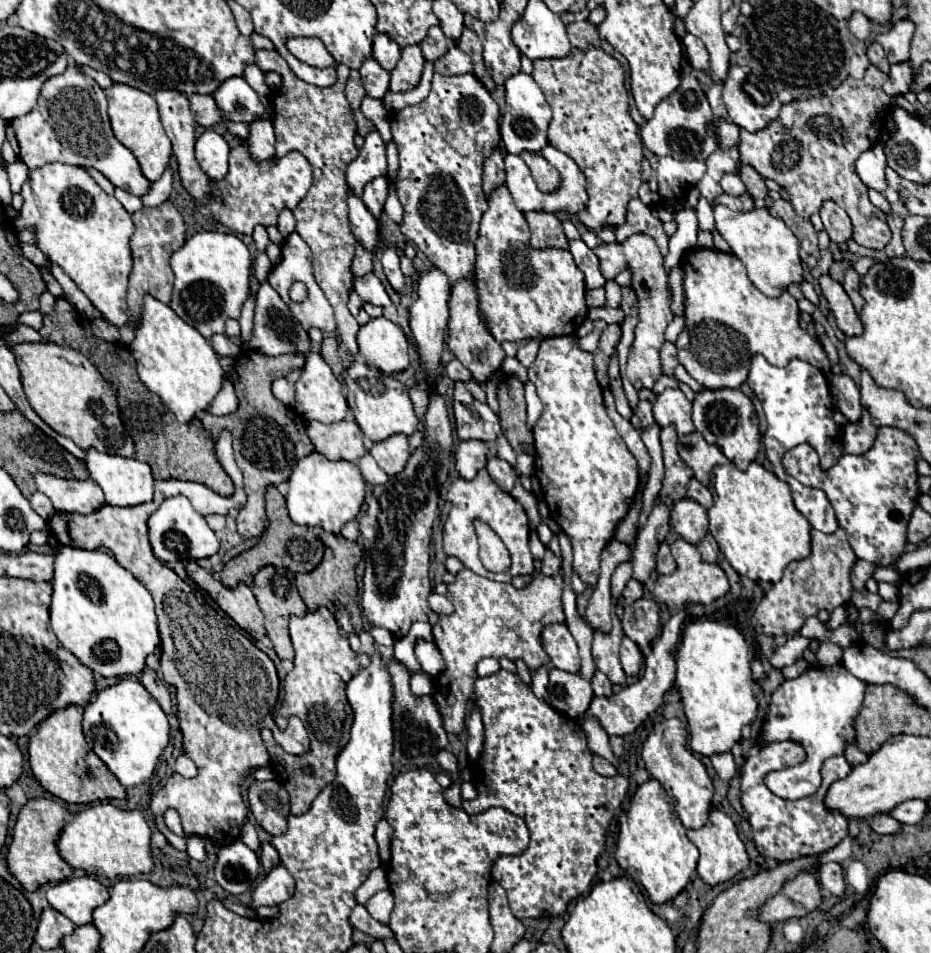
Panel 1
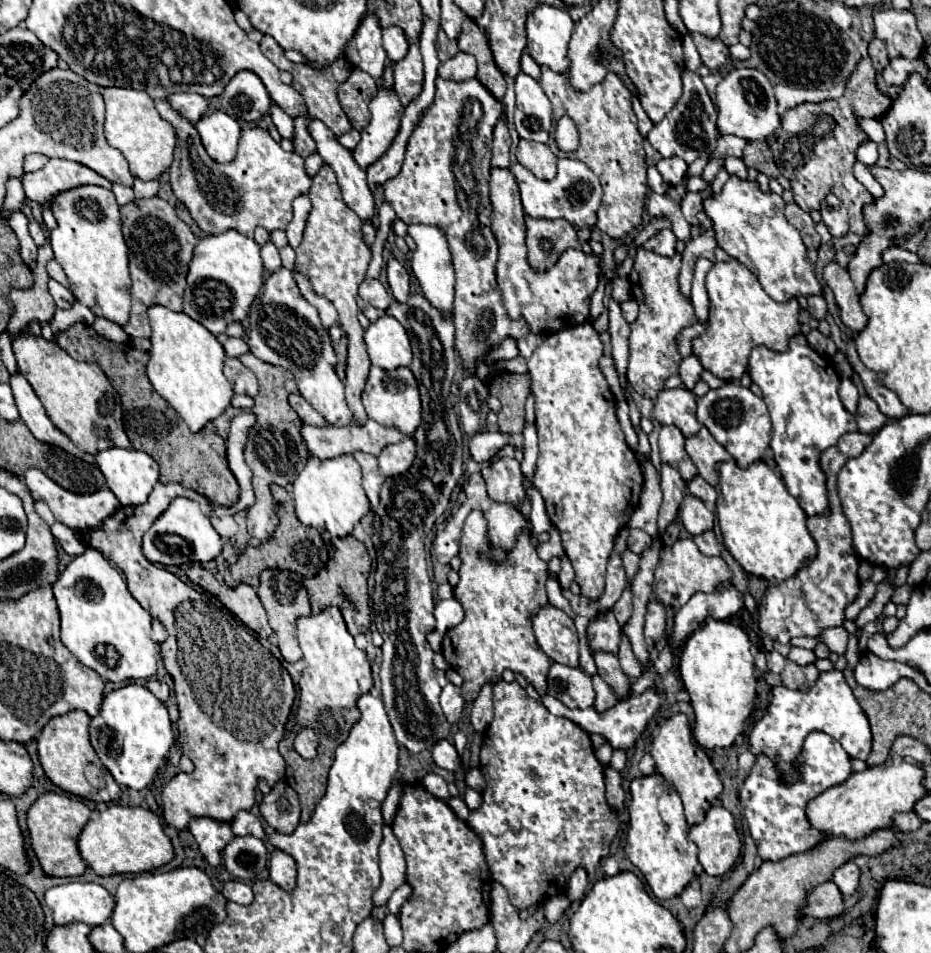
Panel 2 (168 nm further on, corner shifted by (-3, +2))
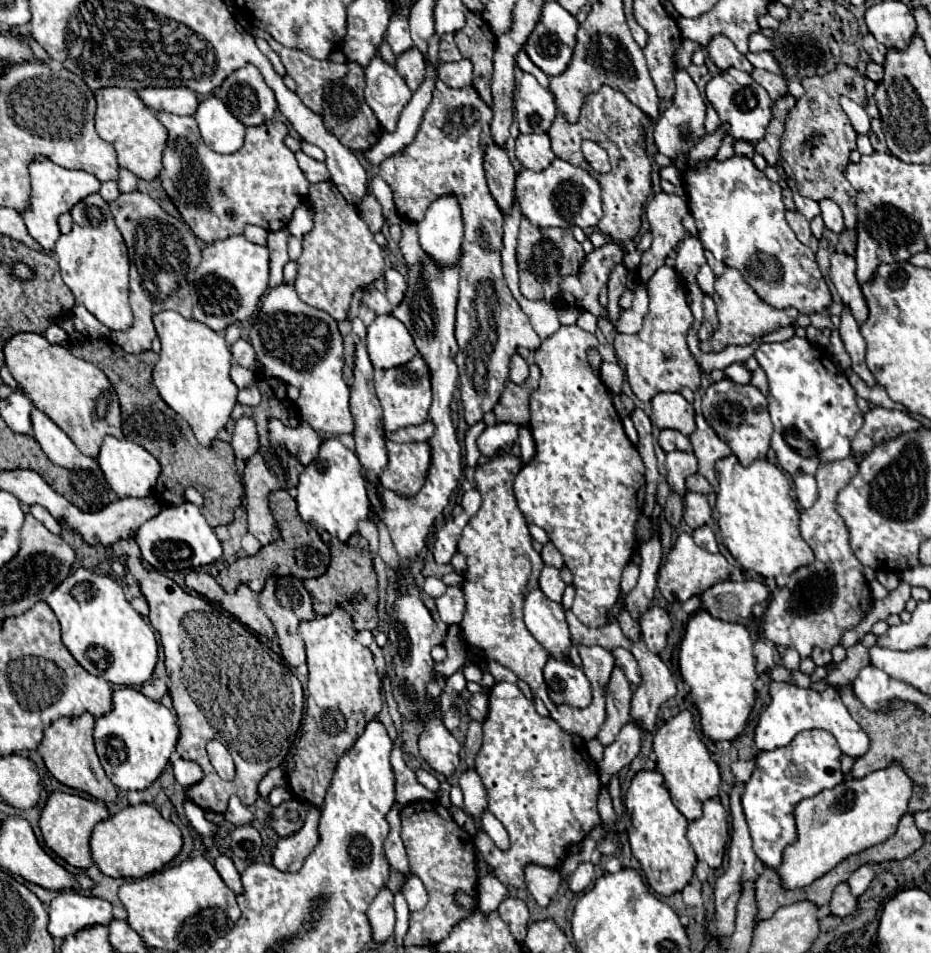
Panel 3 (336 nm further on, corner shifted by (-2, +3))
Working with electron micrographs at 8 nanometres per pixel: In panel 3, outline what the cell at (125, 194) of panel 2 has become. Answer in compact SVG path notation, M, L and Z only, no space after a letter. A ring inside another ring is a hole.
M105 181L103 185L101 185L101 189L99 189L99 193L101 193L101 197L105 199L105 201L115 201L119 195L121 195L121 191L119 191L119 187L117 187L117 181Z

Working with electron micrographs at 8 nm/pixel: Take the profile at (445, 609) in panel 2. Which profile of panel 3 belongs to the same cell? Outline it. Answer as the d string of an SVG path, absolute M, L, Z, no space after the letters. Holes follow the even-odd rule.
M449 587L445 595L435 599L435 603L437 603L439 617L445 625L461 623L463 613L465 613L465 599L463 599L461 587Z

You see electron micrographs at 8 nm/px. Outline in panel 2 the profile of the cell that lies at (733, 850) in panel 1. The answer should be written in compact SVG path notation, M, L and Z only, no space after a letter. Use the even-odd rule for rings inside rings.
M714 804L706 812L706 820L702 824L690 828L688 838L698 846L698 860L710 876L722 876L740 856L742 842L734 826L734 818L720 804Z

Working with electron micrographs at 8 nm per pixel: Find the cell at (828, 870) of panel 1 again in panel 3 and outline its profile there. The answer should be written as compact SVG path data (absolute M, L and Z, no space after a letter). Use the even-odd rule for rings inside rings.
M861 865L857 871L853 871L853 873L849 875L847 885L849 885L851 893L853 893L855 897L859 897L861 893L865 893L865 889L867 889L869 883L871 883L871 879L873 879L873 869L869 869L867 865Z

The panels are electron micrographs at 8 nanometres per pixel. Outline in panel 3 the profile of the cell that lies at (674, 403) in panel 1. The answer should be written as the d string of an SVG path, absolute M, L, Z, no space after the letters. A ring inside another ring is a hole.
M661 393L651 399L653 415L651 421L659 429L677 429L683 435L695 431L695 411L689 401L679 393Z

